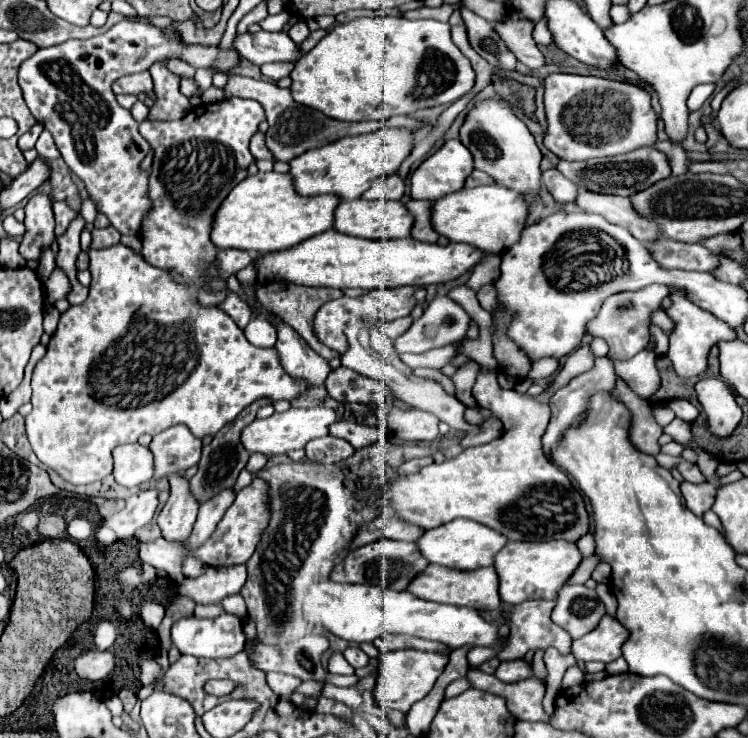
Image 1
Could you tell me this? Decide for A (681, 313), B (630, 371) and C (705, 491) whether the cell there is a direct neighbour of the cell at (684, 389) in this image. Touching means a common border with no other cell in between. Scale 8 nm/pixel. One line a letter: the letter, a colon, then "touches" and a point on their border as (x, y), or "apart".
A: touches (675, 370)
B: touches (660, 379)
C: apart

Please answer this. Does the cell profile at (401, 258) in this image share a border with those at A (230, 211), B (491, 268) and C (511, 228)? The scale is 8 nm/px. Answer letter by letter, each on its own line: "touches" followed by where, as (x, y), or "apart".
A: touches (297, 244)
B: touches (481, 262)
C: touches (471, 246)

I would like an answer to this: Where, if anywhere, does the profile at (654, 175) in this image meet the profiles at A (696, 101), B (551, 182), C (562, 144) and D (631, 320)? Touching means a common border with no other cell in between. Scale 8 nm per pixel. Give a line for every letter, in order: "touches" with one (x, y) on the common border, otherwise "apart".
A: apart
B: touches (567, 177)
C: touches (606, 156)
D: apart

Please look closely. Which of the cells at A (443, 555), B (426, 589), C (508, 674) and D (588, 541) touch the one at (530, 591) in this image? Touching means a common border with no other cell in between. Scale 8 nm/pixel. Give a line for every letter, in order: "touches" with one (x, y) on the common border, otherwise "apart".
A: touches (497, 553)
B: touches (498, 582)
C: apart
D: touches (579, 550)

